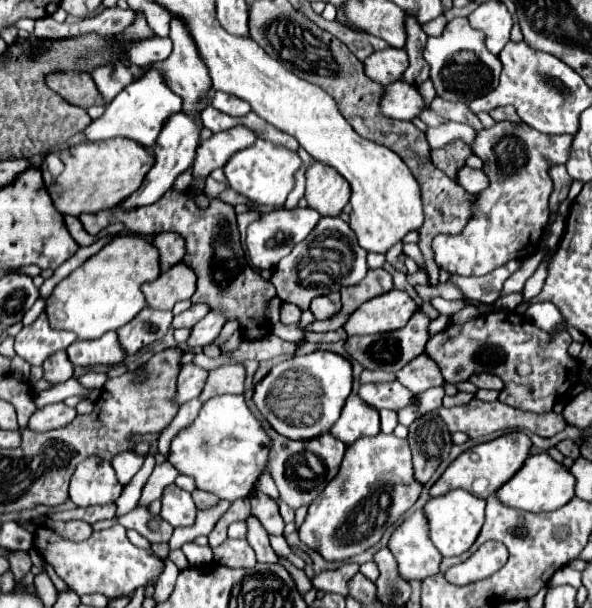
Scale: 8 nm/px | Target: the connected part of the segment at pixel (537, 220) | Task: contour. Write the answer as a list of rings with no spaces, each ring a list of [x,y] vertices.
[[[502,121],[496,123],[492,129],[482,129],[472,145],[474,155],[484,161],[484,171],[490,179],[490,187],[478,195],[474,217],[464,227],[460,235],[438,235],[432,241],[436,263],[440,269],[458,275],[486,275],[496,267],[508,263],[510,259],[524,259],[534,249],[538,249],[544,225],[550,217],[548,213],[548,197],[552,193],[552,179],[550,179],[550,165],[560,165],[568,159],[568,147],[572,143],[572,135],[554,135],[546,137],[536,129],[530,129],[526,123],[510,123]]]

